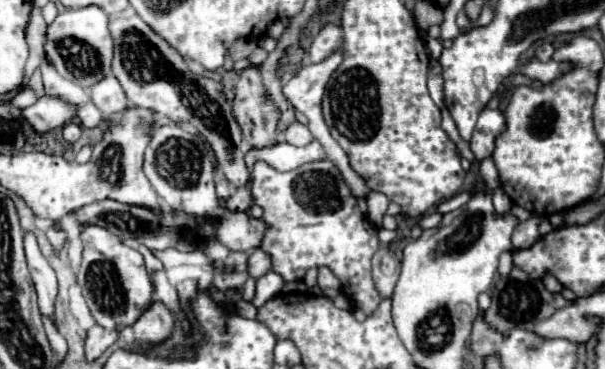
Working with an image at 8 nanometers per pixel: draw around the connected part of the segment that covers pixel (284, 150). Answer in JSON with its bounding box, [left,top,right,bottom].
[245,141,325,171]

